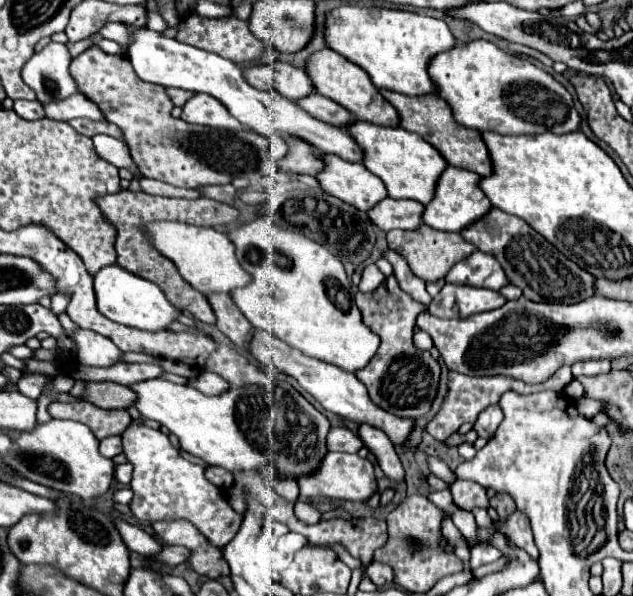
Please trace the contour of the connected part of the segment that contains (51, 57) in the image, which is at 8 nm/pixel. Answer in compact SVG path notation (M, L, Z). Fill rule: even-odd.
M49 43L43 51L35 53L23 67L23 81L37 93L41 103L63 101L79 93L79 85L69 73L71 55L67 45Z

